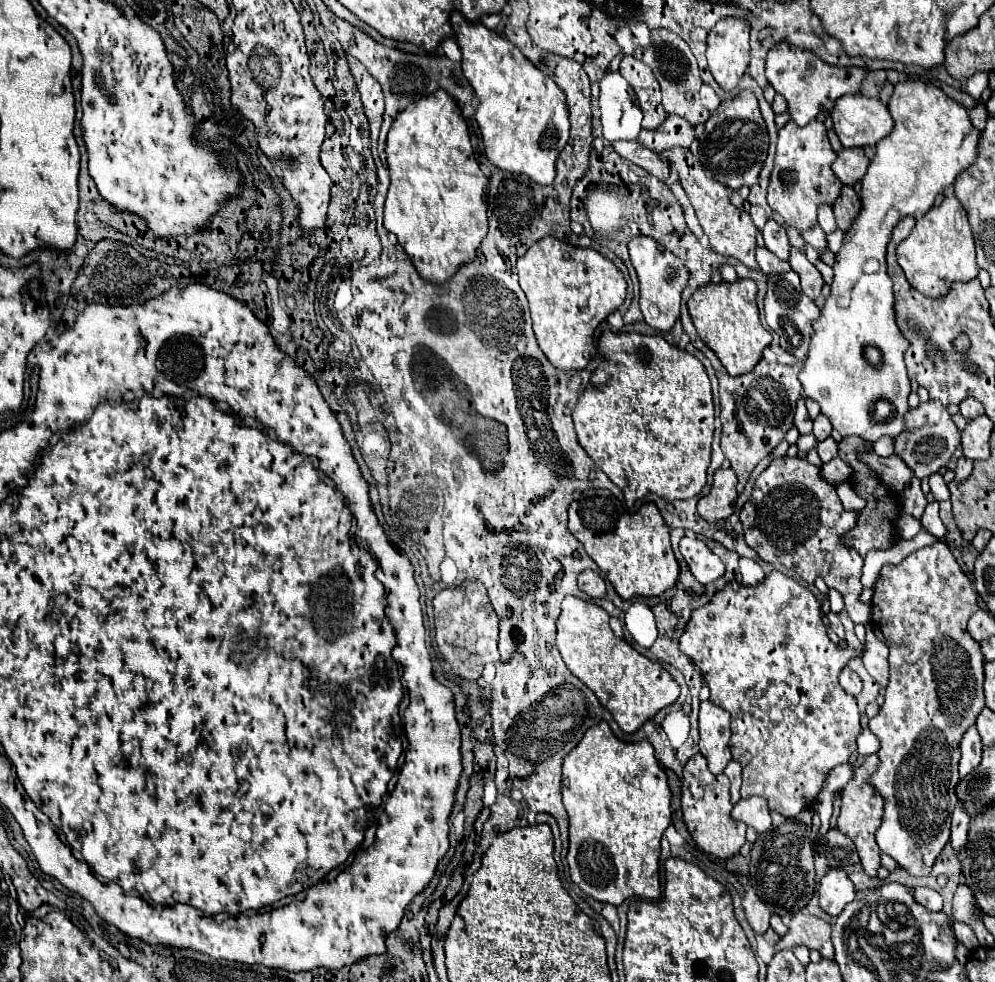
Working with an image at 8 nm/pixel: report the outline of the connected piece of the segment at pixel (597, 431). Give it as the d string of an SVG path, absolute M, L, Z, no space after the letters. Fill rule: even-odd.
M604 331L598 339L598 349L602 359L572 411L576 435L584 451L624 491L628 505L634 505L634 501L648 493L656 493L668 501L698 495L706 485L716 419L712 387L704 365L688 351L666 343L658 335Z

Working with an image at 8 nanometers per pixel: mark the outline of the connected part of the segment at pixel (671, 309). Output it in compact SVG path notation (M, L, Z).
M634 237L630 239L628 249L630 249L630 261L640 281L640 309L644 313L644 321L652 329L670 331L676 319L680 317L680 295L688 281L688 269L678 257L674 257L652 237Z

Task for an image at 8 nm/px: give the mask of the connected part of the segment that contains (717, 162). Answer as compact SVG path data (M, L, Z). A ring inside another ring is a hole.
M748 89L738 93L730 101L722 101L720 107L706 121L706 131L700 137L700 163L714 175L722 185L740 189L742 185L754 185L762 163L768 153L768 131L758 109L756 95Z

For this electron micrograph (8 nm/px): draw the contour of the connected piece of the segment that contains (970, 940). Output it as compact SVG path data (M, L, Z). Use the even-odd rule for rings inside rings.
M954 921L953 927L954 934L960 939L960 943L962 943L966 949L974 951L974 947L978 945L978 939L974 937L974 932L970 929L970 926L965 923L960 923L959 921Z

